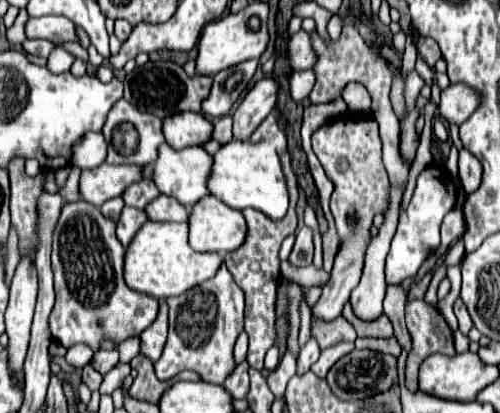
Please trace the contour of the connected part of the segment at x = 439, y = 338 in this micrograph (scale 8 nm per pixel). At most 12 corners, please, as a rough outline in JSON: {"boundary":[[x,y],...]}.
{"boundary":[[407,304],[413,350],[407,388],[419,390],[419,366],[431,354],[455,356],[453,332],[435,306]]}

